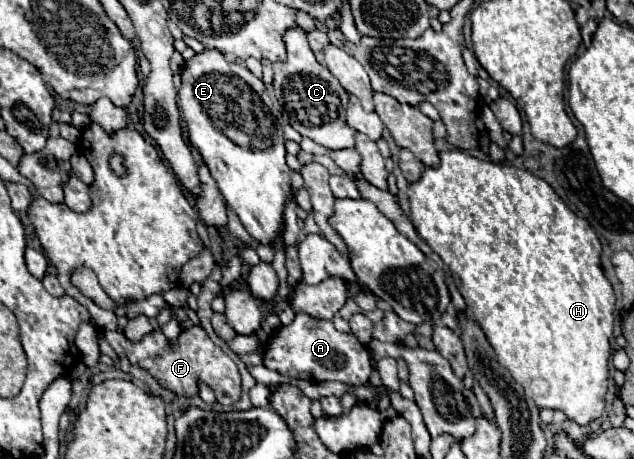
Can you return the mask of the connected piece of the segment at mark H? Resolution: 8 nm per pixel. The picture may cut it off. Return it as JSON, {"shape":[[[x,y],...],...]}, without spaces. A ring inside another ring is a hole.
{"shape":[[[462,150],[442,152],[440,154],[440,166],[438,168],[426,168],[420,182],[414,182],[408,186],[408,198],[410,198],[410,222],[414,224],[414,230],[426,244],[444,260],[444,264],[450,268],[450,274],[456,282],[456,288],[460,290],[468,312],[472,318],[482,326],[488,342],[492,344],[500,366],[508,368],[512,378],[522,384],[528,398],[536,402],[536,406],[550,408],[550,410],[562,410],[570,420],[574,420],[580,426],[590,424],[592,420],[598,420],[604,412],[604,398],[608,390],[608,358],[610,358],[610,338],[612,338],[612,322],[614,322],[614,290],[612,284],[606,280],[602,266],[600,266],[600,240],[594,234],[594,230],[588,226],[586,220],[578,218],[550,188],[548,182],[542,178],[532,176],[526,170],[518,170],[514,166],[506,164],[494,164],[478,160]]]}

